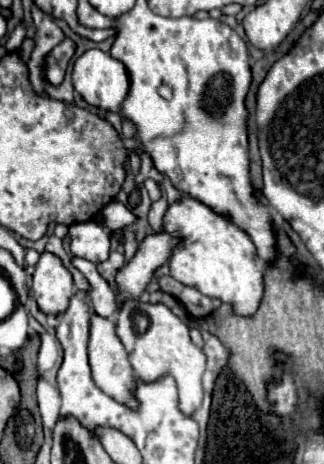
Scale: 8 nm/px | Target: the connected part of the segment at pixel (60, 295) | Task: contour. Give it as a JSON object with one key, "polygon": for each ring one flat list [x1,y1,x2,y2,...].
{"polygon":[[40,254,32,280,32,292,38,308,44,314,60,314,68,308,68,302,74,296,72,274,66,270,66,266,56,254]]}

